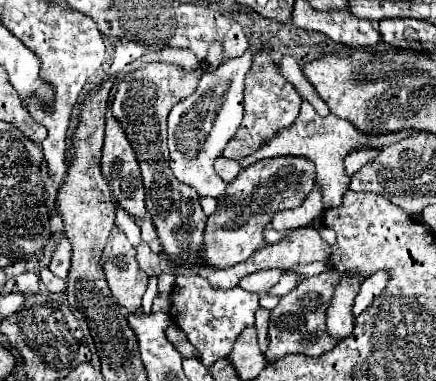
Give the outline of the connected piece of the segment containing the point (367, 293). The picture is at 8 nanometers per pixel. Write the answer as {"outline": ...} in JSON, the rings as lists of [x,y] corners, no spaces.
{"outline":[[[379,270],[373,276],[365,279],[357,298],[355,298],[355,308],[353,308],[355,316],[361,314],[387,288],[389,280],[391,280],[391,272],[389,270]]]}

